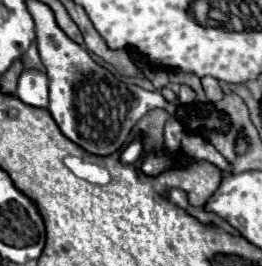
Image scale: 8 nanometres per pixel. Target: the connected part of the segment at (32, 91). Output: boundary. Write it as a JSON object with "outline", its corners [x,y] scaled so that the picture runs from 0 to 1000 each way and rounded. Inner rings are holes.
{"outline":[[[88,263],[65,301],[65,368],[111,398],[179,406],[187,338],[179,338],[179,278],[149,263]]]}

